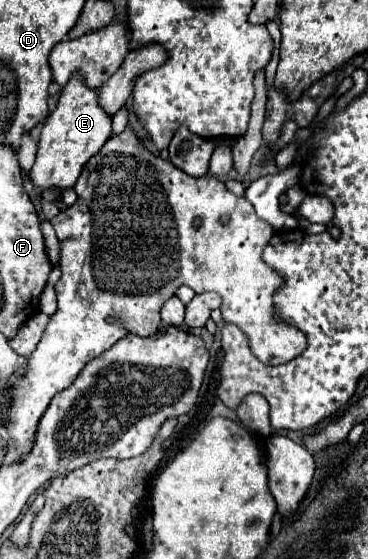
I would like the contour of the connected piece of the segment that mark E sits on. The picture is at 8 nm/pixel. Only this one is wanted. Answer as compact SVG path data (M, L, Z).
M76 71L70 81L64 85L56 109L48 115L44 121L40 141L38 141L38 153L34 167L30 171L30 177L36 187L40 189L66 189L72 187L84 167L84 163L100 151L100 147L106 143L106 139L112 133L112 117L106 115L106 111L98 105L98 89L92 89L86 85L80 71Z

